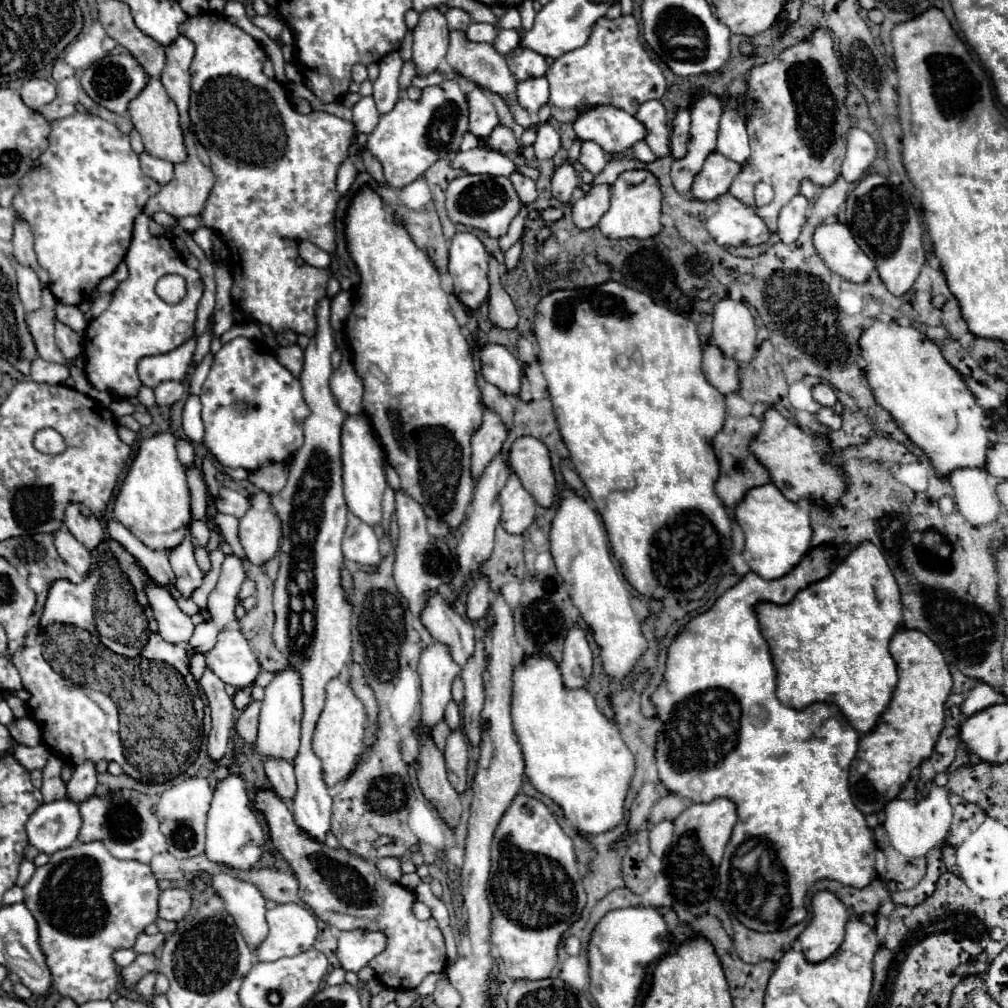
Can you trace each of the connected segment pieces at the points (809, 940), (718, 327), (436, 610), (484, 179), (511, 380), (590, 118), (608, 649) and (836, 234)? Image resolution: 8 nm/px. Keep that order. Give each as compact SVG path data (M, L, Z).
M820 890L812 898L812 920L798 936L802 952L808 962L820 962L832 956L844 940L844 926L850 914L842 900L830 892Z
M722 298L714 306L714 330L710 340L740 364L748 364L756 352L756 322L744 302Z
M438 592L430 596L420 620L436 642L448 646L450 656L458 666L464 666L474 654L474 626L468 624L458 612L454 612Z
M466 174L450 182L446 190L446 212L448 218L456 224L464 224L470 228L478 228L486 232L490 238L500 238L506 234L508 224L520 210L520 198L514 192L512 184L504 176L488 176L488 174Z
M500 344L480 346L482 376L498 386L502 392L518 394L520 390L520 370L522 362Z
M610 104L582 110L574 120L574 132L580 140L594 140L610 154L622 154L646 136L644 126L632 114Z
M570 486L562 490L560 506L552 520L550 552L556 562L558 574L568 584L574 606L578 606L580 616L592 628L594 640L602 650L600 656L604 672L610 678L624 678L634 668L648 642L640 632L640 620L630 608L629 583L610 551L602 520L598 518L594 508Z
M818 224L812 240L818 256L838 276L850 282L864 282L874 272L874 262L856 244L846 224Z

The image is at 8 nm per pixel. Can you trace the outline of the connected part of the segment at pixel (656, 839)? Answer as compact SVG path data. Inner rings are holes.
M660 822L650 830L650 850L662 858L672 840L672 822Z

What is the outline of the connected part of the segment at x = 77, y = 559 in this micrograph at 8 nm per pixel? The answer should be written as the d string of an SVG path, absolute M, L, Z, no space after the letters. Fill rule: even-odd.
M66 528L54 532L54 540L56 540L56 550L58 554L62 556L62 560L66 564L70 564L80 576L88 576L88 570L90 570L90 550L84 548Z

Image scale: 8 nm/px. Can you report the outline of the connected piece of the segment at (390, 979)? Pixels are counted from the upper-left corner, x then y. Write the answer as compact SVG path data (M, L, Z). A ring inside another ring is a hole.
M256 788L254 790L254 806L266 818L266 824L268 824L268 830L270 830L270 840L272 840L274 848L288 862L290 870L298 878L298 884L300 884L298 894L300 894L302 902L306 902L322 922L326 922L328 926L334 926L338 930L368 930L368 932L382 932L382 934L386 934L386 950L382 950L378 956L374 956L370 960L370 964L368 964L376 972L376 978L378 978L380 984L384 984L386 988L394 988L394 990L416 988L426 978L426 974L430 974L430 972L438 972L438 974L444 972L444 968L446 968L444 936L442 936L442 932L438 928L438 922L434 918L424 920L424 922L414 918L410 908L412 908L416 898L414 898L412 892L408 892L408 888L404 888L398 882L382 878L374 864L370 864L364 858L352 854L350 850L342 848L342 846L330 848L324 842L318 842L316 838L308 836L296 824L294 814L286 806L286 802L276 796L274 790Z

